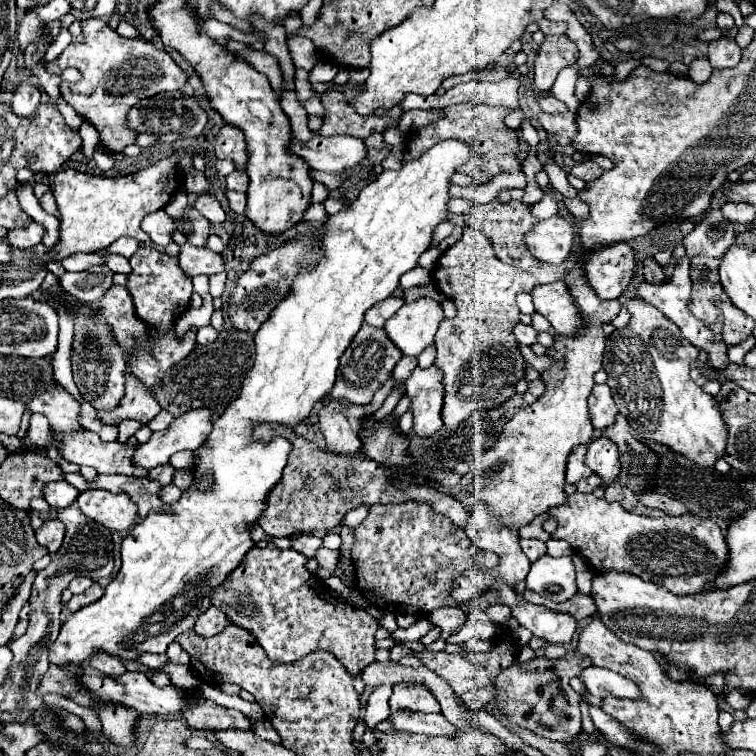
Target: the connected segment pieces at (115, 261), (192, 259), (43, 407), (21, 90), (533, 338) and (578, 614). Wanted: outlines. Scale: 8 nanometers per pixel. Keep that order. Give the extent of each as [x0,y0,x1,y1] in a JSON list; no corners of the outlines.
[[105,255,131,273],[179,243,225,277],[29,383,83,437],[11,81,41,119],[515,323,537,345],[551,593,595,621]]

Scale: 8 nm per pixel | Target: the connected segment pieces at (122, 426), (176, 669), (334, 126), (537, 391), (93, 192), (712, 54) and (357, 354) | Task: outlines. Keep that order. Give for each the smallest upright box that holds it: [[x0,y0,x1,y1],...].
[[118,420,142,443],[155,662,203,688],[320,87,404,137],[525,377,545,403],[49,149,199,261],[709,35,741,69],[327,325,403,405]]

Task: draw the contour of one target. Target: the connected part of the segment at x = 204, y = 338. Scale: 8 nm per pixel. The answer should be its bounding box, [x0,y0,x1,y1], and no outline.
[197,325,217,345]

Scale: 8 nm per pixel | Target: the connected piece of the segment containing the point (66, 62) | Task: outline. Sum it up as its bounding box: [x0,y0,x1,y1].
[47,18,187,153]

